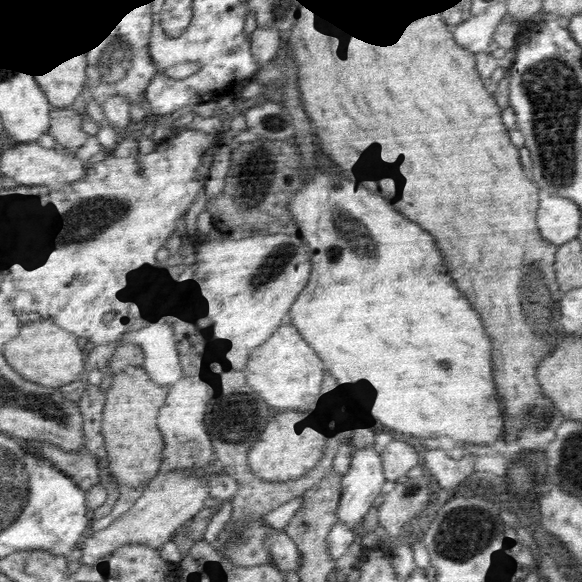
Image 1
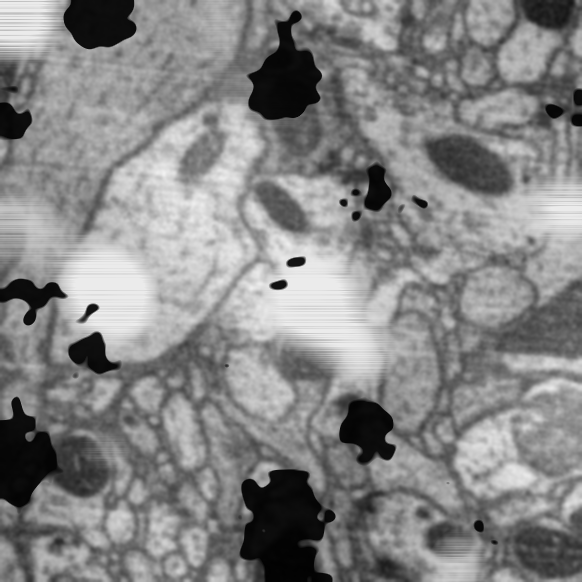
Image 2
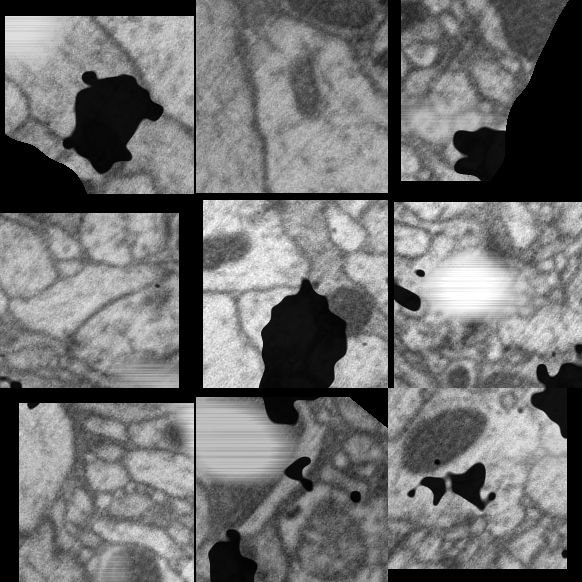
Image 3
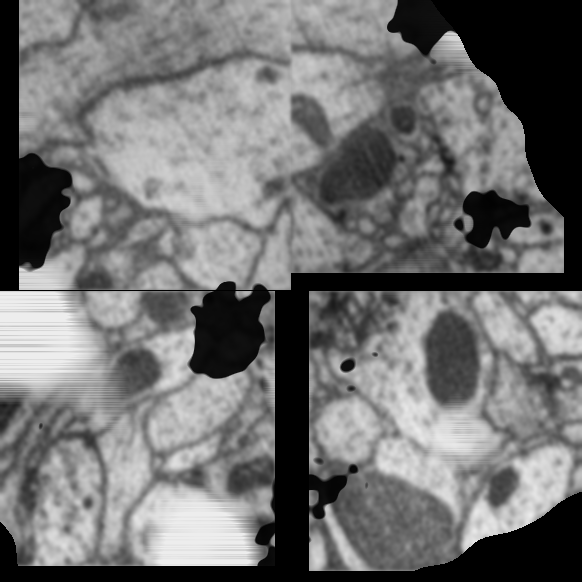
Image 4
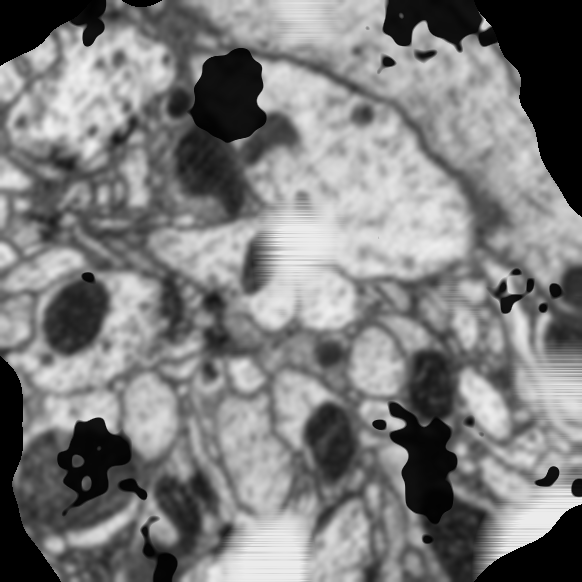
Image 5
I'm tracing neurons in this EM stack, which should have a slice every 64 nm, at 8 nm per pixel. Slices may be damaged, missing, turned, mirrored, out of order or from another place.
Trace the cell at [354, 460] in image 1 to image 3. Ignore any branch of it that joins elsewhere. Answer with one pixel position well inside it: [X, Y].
[178, 475]

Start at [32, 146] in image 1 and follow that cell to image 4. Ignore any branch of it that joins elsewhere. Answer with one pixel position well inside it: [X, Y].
[505, 332]

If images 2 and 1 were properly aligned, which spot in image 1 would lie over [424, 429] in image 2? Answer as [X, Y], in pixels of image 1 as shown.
[117, 491]

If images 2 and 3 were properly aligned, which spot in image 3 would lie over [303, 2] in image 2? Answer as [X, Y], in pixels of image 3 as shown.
[426, 329]

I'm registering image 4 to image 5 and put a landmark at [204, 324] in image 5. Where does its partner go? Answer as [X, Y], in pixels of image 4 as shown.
[330, 329]

